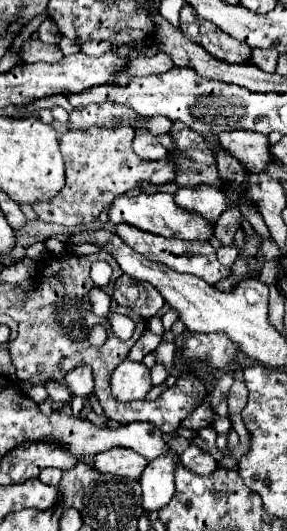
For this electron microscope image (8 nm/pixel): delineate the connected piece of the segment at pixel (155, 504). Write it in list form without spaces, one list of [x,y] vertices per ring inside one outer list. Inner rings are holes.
[[[161,455],[145,467],[141,483],[141,505],[145,511],[159,511],[175,493],[175,459],[173,455]]]

